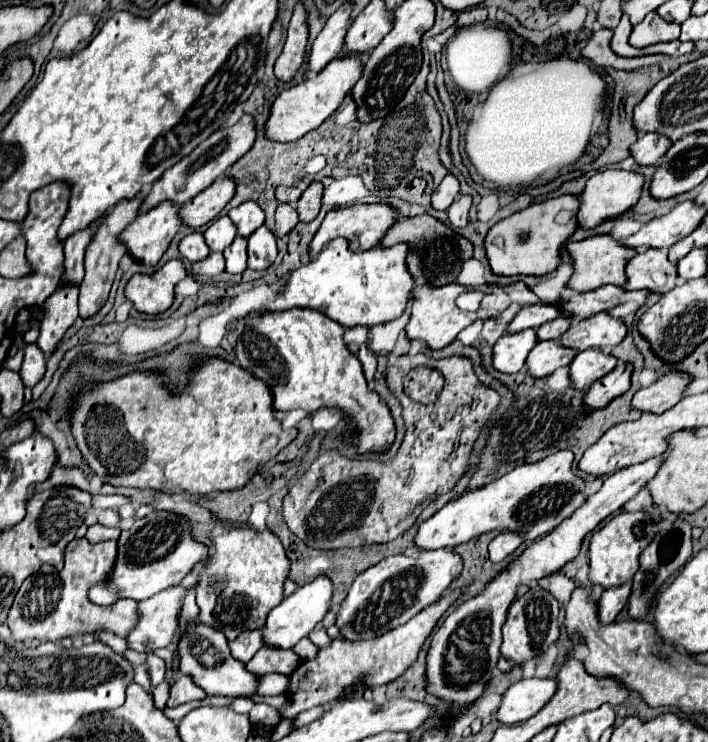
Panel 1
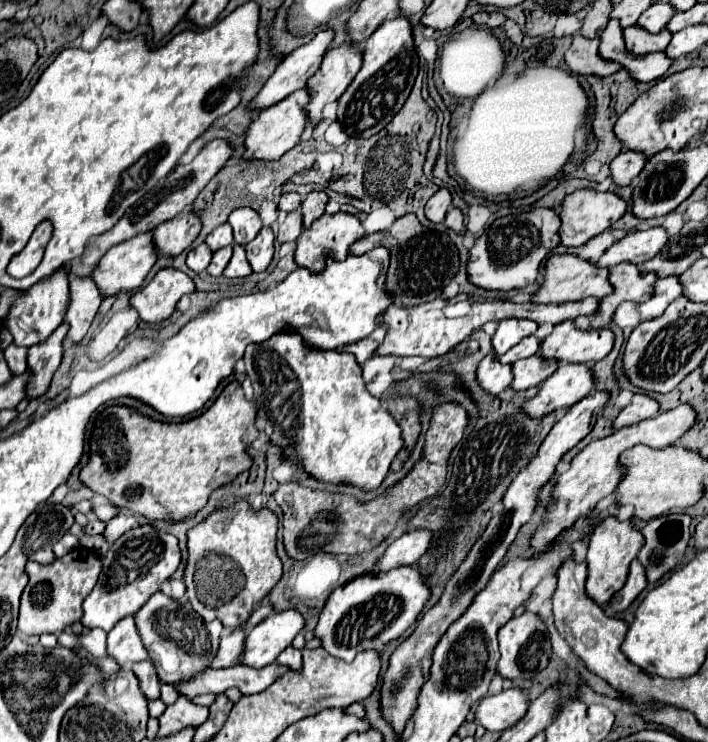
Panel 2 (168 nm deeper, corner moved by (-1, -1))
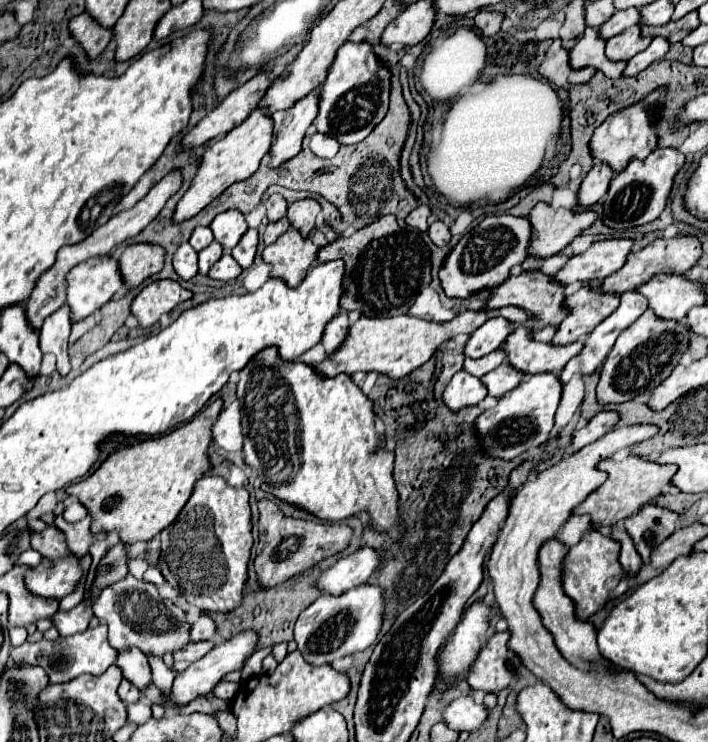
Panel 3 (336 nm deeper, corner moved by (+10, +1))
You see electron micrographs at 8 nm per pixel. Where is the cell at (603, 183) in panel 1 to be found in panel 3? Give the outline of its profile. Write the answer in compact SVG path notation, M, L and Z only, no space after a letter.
M539 202L529 214L529 220L535 230L529 254L547 258L561 252L583 230L587 230L597 220L597 212L591 208L583 210L553 208L547 202Z

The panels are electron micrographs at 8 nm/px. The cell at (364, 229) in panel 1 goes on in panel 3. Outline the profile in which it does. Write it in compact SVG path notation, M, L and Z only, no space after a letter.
M289 228L289 232L263 250L263 260L273 264L271 276L281 276L289 286L297 286L317 262L317 252L319 246L313 242L313 232L303 238L299 230Z

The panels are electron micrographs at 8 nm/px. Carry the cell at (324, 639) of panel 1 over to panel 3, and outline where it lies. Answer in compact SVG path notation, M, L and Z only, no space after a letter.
M266 647L253 653L253 655L245 662L241 670L241 682L247 682L249 678L261 674L262 661L271 653L272 648L273 647Z

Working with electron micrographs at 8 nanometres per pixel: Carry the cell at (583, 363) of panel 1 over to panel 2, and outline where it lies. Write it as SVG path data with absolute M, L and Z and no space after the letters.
M560 364L558 370L546 378L534 398L528 398L520 412L530 418L544 418L558 410L568 410L580 398L588 396L594 386L594 376L586 364Z

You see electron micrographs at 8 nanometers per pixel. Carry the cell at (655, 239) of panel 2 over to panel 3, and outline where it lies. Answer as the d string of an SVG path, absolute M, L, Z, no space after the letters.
M611 238L611 240L597 240L589 250L573 256L557 274L555 280L561 284L571 284L575 280L591 282L591 280L603 280L605 276L617 272L635 240L631 238Z

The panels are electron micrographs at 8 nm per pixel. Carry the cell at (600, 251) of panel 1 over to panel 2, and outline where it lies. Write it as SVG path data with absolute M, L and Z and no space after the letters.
M562 254L562 256L550 256L546 260L546 272L544 272L544 282L540 288L534 292L530 302L538 304L564 304L564 302L580 302L588 296L594 296L602 300L604 296L612 294L612 286L608 282L608 270L600 270L596 264L590 264L586 260L580 260L578 256L572 254Z

